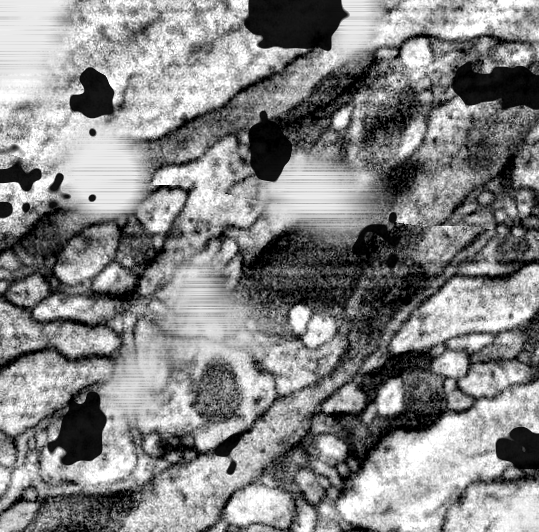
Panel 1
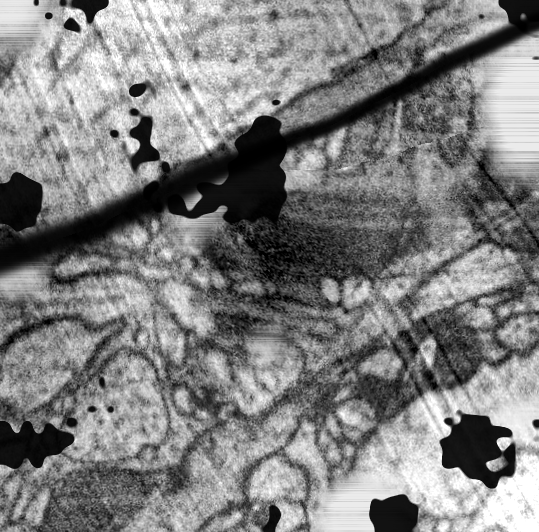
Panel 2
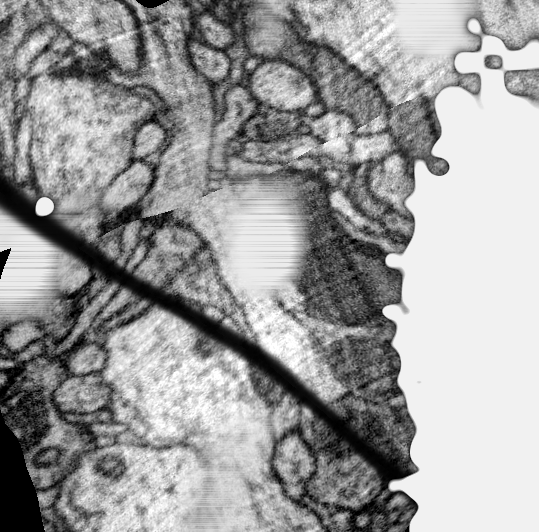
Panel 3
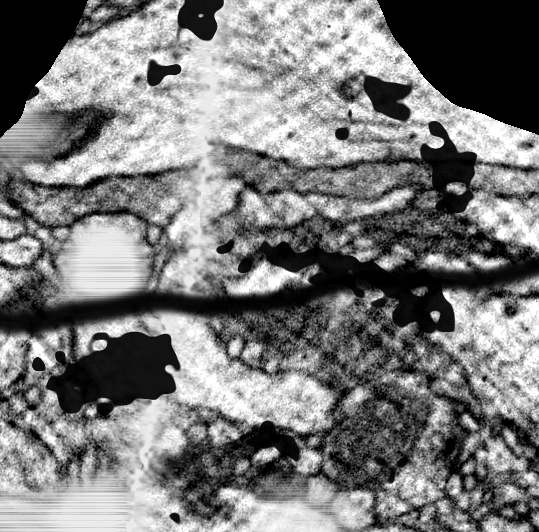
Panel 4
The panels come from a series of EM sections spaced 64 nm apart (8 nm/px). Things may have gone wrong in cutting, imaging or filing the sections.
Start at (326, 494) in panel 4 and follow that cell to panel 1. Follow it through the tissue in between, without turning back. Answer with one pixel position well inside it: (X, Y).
(456, 401)

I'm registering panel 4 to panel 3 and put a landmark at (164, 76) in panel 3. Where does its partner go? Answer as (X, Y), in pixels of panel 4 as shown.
(1, 297)

